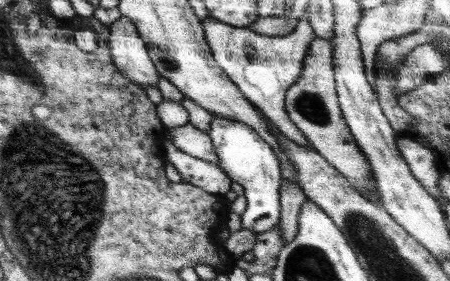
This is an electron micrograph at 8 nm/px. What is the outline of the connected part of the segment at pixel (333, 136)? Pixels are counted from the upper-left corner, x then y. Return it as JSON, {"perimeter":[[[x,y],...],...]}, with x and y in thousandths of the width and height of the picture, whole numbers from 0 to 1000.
{"perimeter":[[[704,135],[687,160],[687,181],[673,217],[669,270],[640,313],[633,338],[633,391],[649,438],[684,491],[698,527],[733,587],[773,637],[776,658],[796,676],[811,705],[820,665],[838,680],[836,633],[829,633],[824,591],[811,548],[798,534],[764,406],[747,313],[740,231],[740,160],[733,142]]]}

